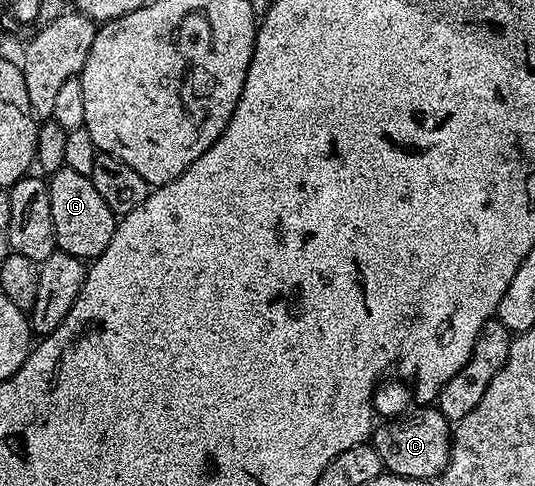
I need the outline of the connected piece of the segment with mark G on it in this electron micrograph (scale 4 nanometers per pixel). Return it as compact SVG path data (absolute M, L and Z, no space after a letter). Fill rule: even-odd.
M64 166L48 176L47 182L51 193L51 221L55 221L58 248L71 253L77 259L86 261L98 259L103 249L111 245L118 216L114 215L107 201L99 197L99 192L88 175L75 173L75 169Z

